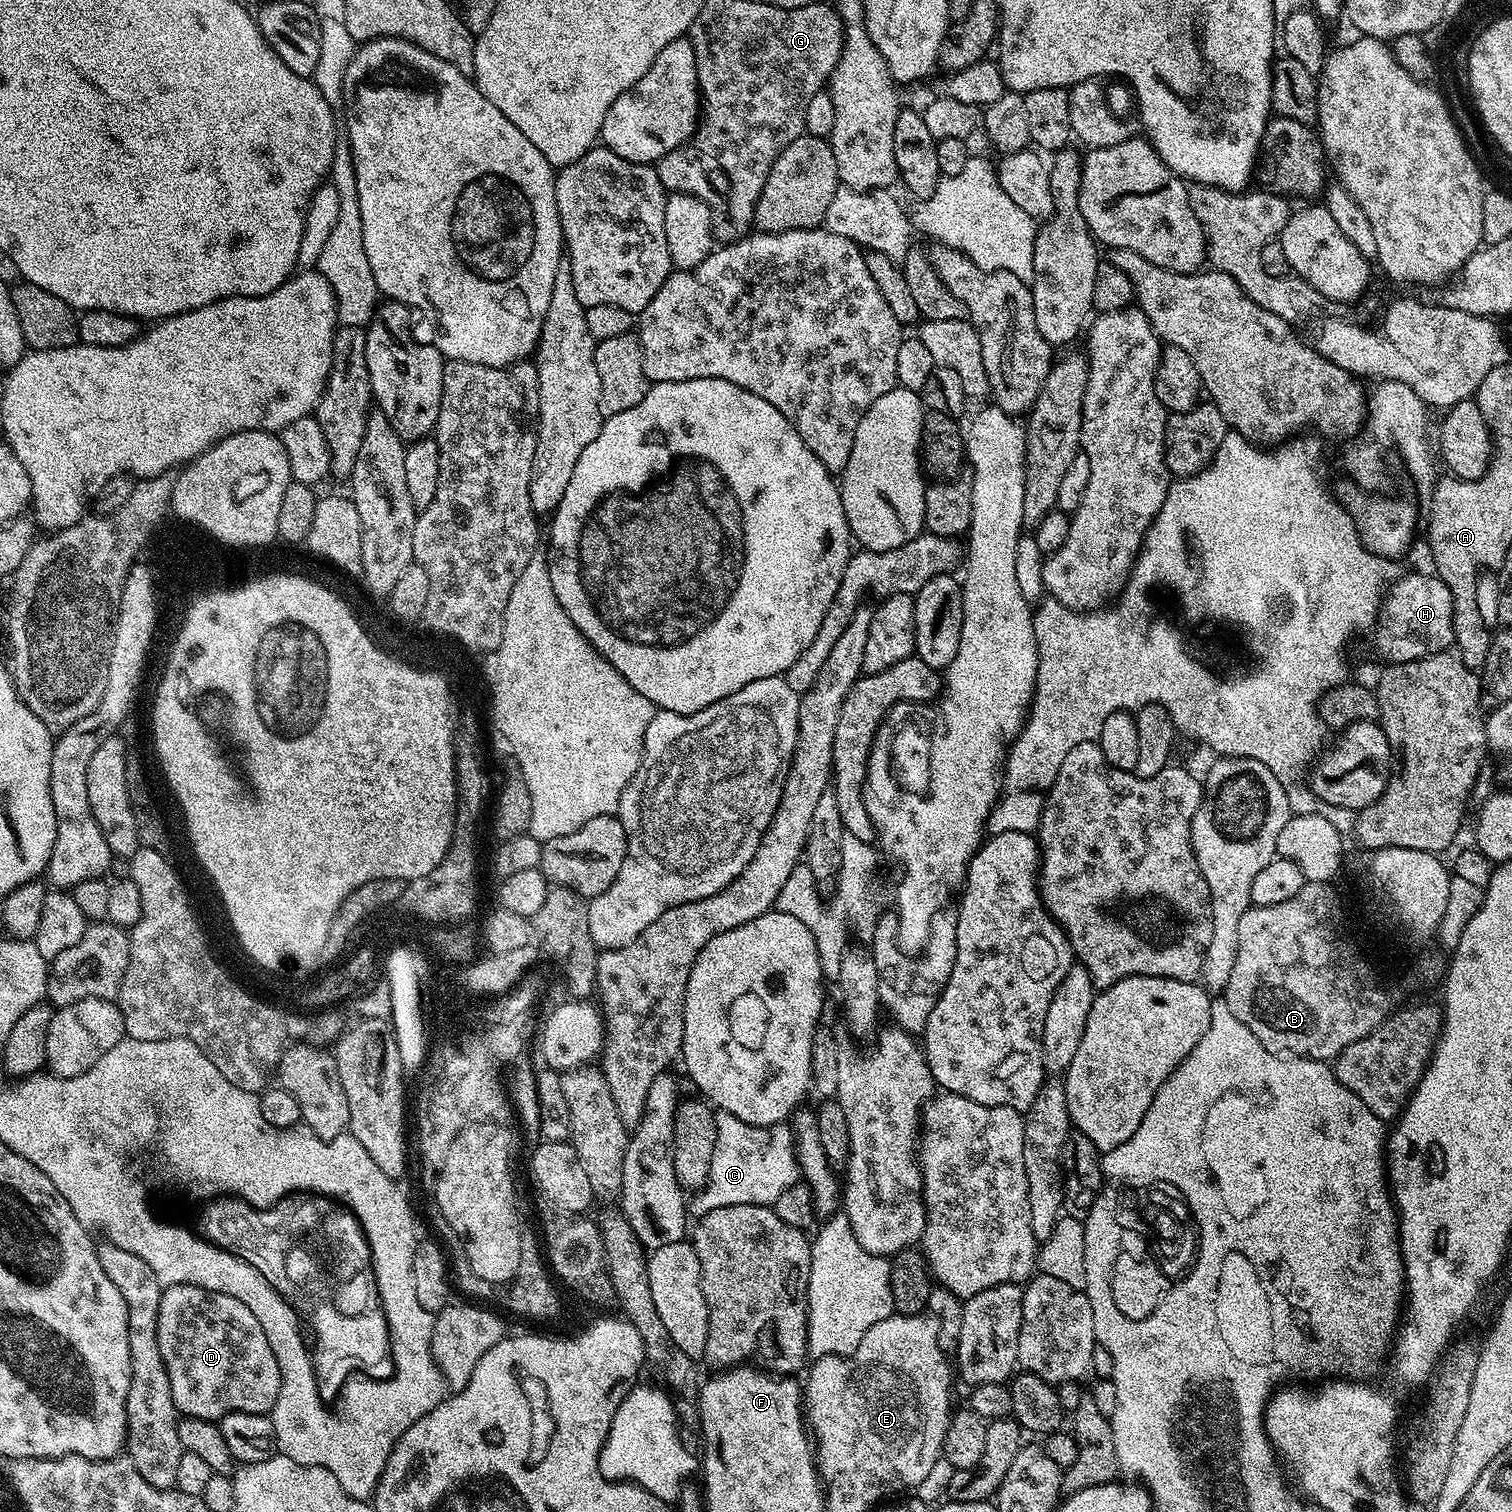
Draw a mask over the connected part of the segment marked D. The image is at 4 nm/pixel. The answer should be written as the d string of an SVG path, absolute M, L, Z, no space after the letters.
M170 1284L158 1302L158 1350L181 1417L219 1422L231 1412L271 1413L282 1386L278 1358L243 1302L230 1294L189 1284Z

